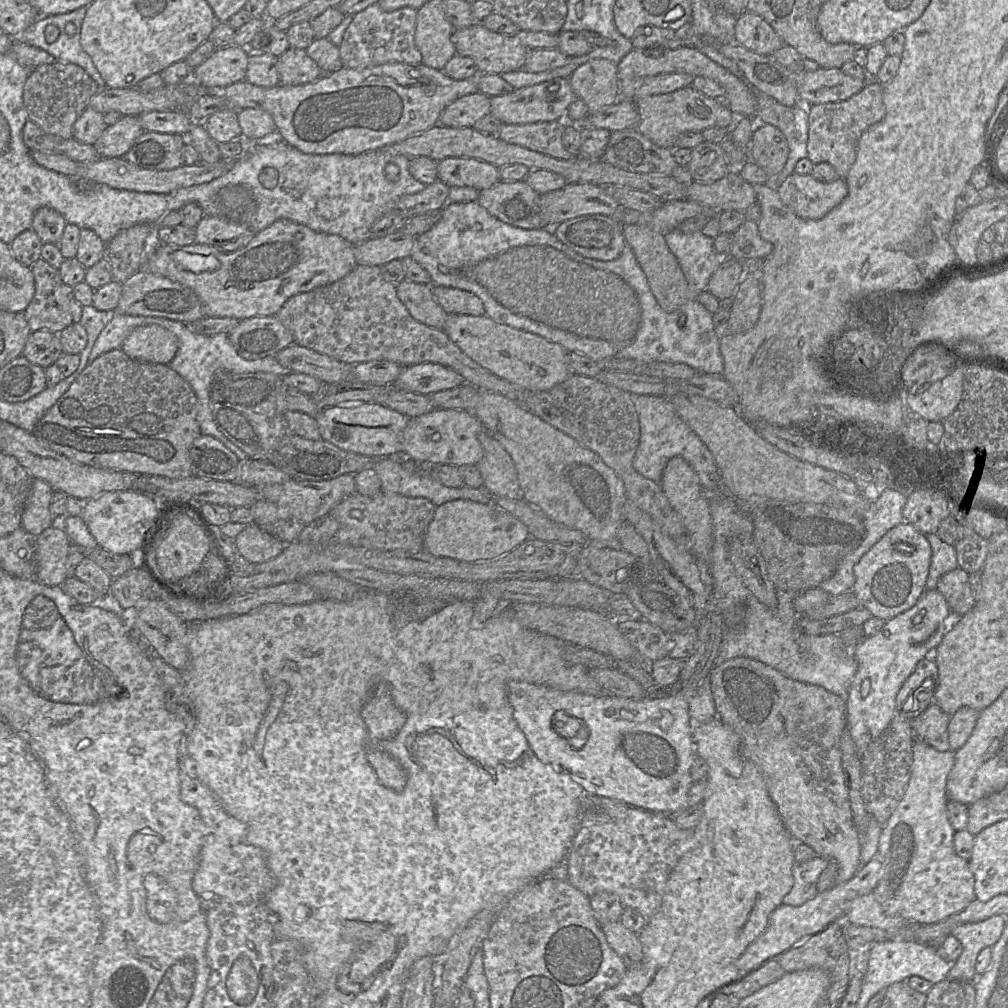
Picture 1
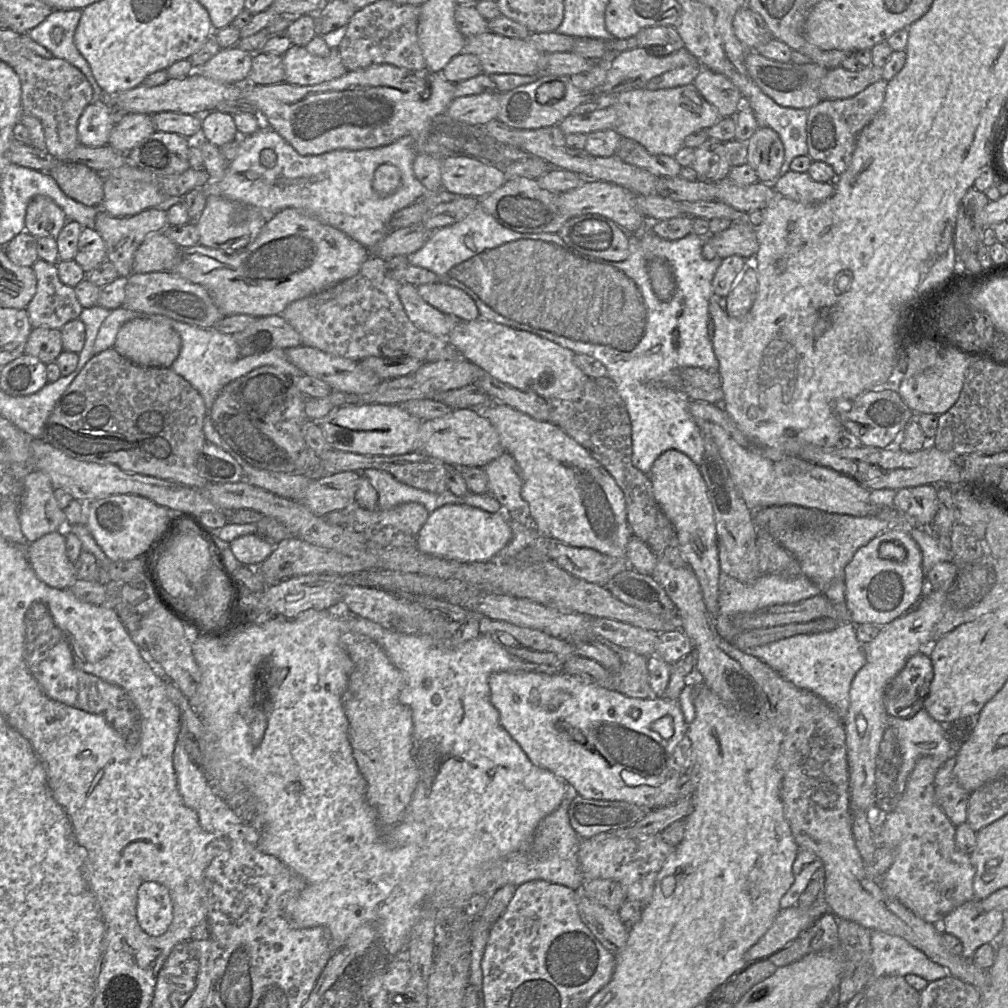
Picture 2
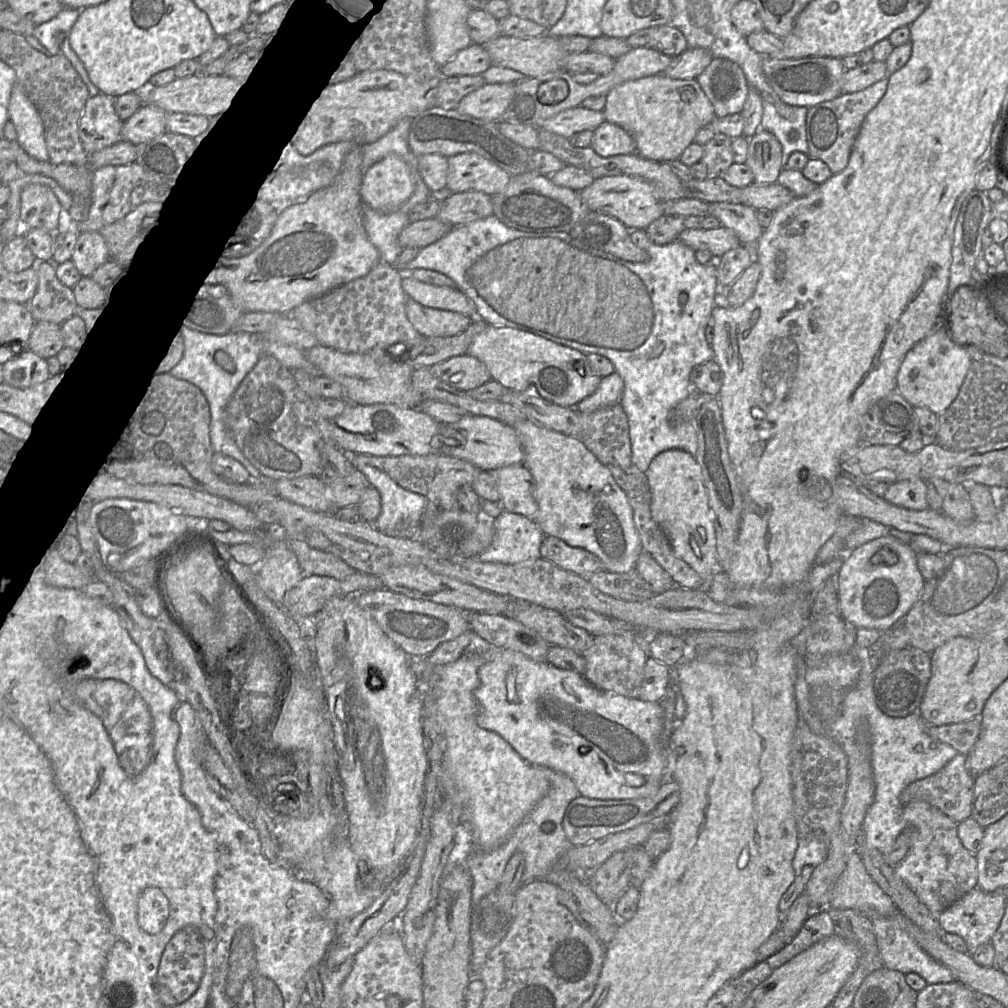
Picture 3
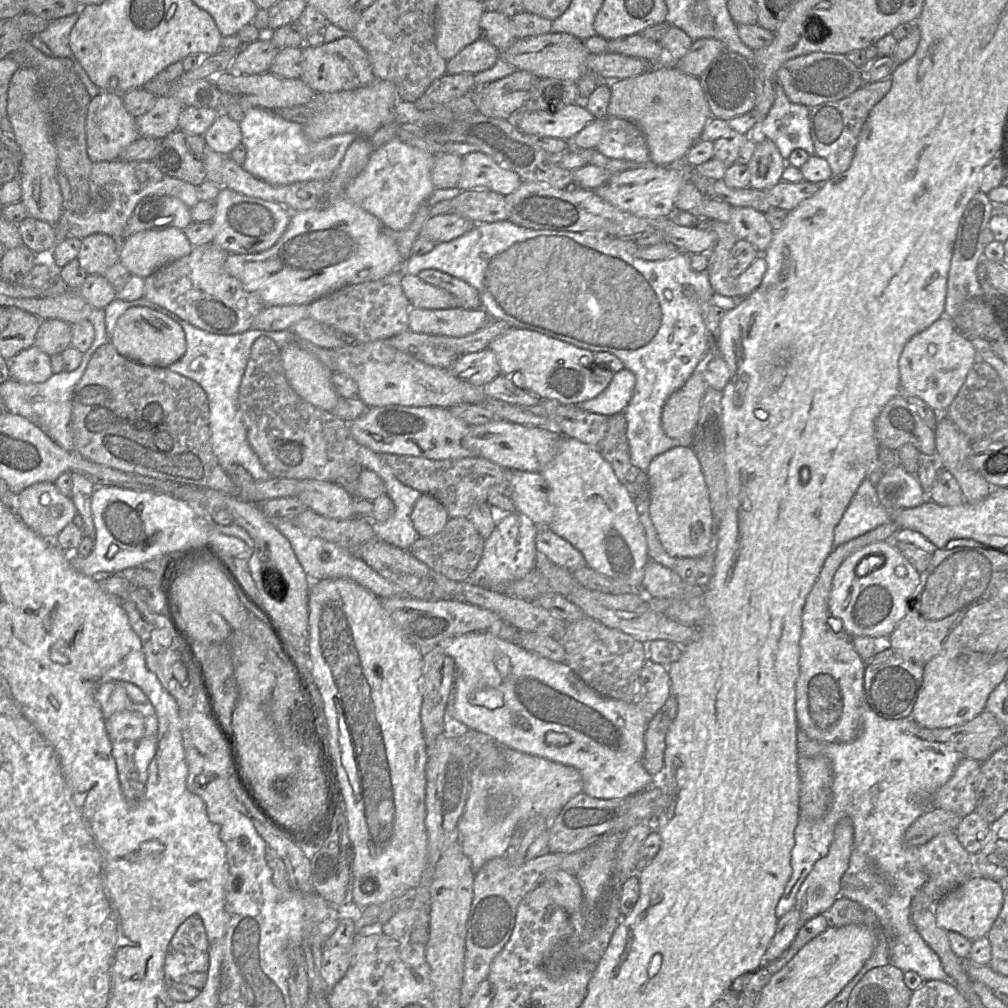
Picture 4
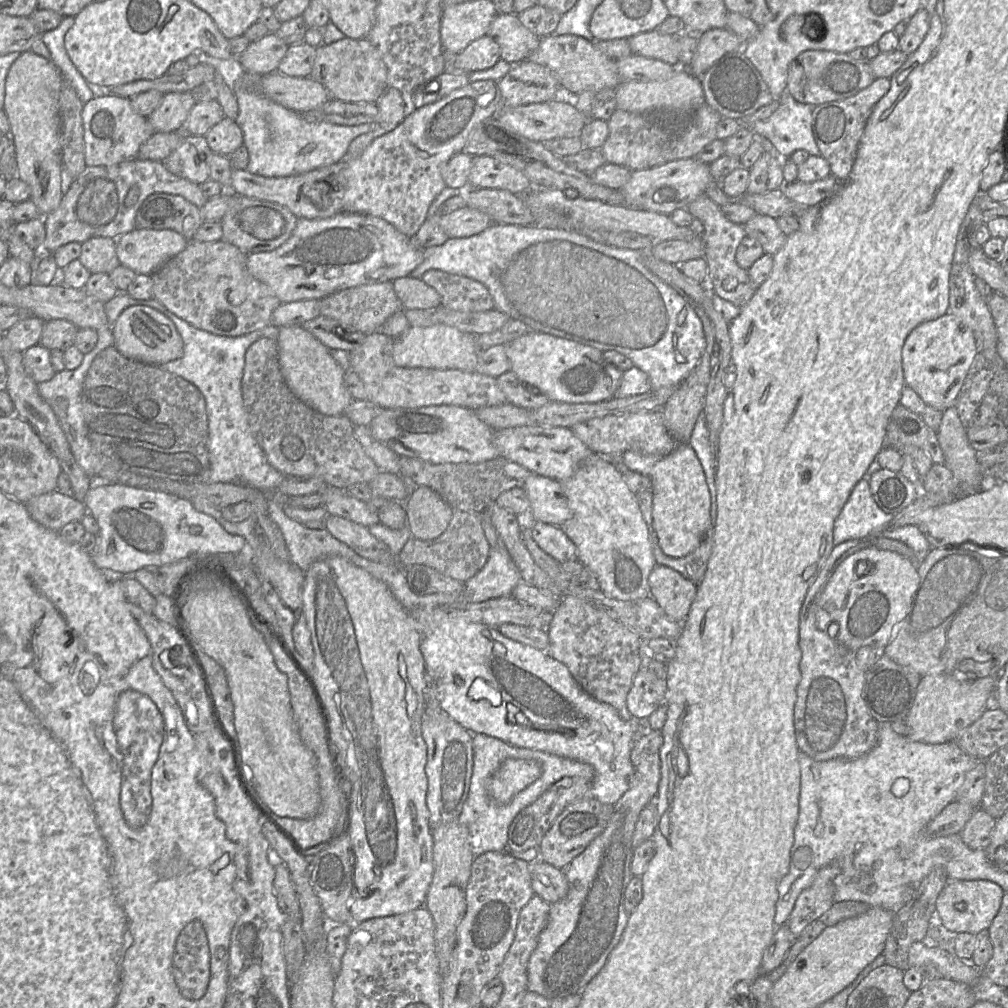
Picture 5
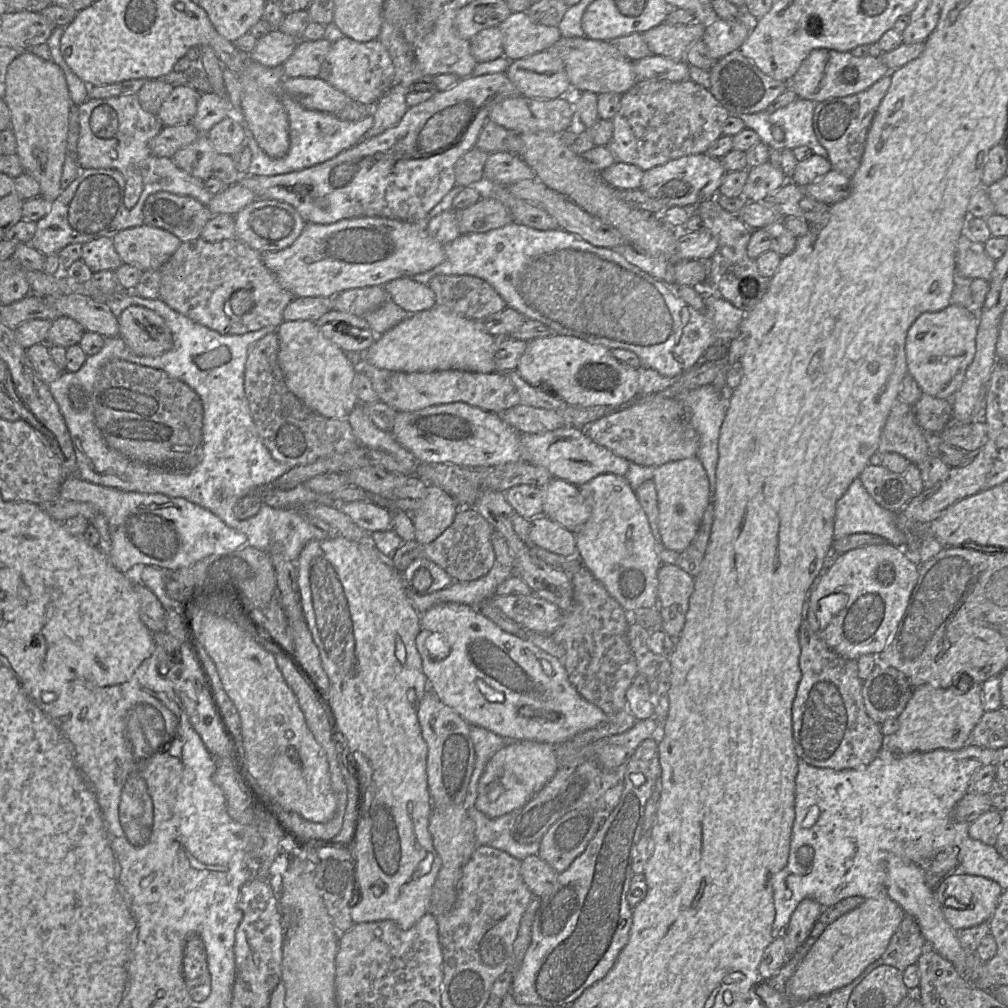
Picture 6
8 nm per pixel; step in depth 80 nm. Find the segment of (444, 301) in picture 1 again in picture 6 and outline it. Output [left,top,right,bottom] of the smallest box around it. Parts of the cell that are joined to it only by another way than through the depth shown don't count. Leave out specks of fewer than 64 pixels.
[383,277,436,314]

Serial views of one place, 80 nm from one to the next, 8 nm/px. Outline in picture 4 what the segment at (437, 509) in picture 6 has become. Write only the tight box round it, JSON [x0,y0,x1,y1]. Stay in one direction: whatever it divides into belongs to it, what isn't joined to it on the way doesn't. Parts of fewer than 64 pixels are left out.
[411,494,449,537]

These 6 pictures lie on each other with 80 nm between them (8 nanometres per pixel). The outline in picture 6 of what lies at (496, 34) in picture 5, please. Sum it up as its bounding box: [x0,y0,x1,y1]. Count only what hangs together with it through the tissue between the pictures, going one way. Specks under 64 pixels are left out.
[498,12,562,62]

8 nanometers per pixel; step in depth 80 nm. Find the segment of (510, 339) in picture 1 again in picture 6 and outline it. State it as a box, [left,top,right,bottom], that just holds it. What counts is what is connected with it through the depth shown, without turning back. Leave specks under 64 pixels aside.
[515,335,640,408]

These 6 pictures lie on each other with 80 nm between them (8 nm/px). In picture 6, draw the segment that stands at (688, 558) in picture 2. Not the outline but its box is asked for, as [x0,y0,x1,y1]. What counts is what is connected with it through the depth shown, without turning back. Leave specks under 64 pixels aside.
[652,457,710,552]

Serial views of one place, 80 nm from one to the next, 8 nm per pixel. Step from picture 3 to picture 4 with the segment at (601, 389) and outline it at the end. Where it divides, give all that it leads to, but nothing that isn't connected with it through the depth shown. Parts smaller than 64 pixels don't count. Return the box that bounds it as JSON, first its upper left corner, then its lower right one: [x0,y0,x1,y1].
[576,369,636,415]

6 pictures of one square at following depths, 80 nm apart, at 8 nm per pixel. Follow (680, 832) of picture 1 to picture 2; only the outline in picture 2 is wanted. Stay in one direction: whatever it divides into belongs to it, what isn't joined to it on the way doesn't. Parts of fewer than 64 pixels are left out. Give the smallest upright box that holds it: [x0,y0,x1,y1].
[578,831,675,906]

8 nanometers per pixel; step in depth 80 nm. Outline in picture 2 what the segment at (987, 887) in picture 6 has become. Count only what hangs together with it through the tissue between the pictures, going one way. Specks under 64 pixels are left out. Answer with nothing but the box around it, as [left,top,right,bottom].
[935,898,1004,960]

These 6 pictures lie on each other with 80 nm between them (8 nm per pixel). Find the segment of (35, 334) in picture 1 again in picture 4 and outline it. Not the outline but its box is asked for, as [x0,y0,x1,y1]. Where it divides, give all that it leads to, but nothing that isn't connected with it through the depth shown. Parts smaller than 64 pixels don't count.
[34,319,72,356]

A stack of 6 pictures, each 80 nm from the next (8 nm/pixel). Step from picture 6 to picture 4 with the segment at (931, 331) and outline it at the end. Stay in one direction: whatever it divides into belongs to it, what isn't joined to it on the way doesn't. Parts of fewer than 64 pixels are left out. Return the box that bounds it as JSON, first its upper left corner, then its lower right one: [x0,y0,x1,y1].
[898,316,976,413]

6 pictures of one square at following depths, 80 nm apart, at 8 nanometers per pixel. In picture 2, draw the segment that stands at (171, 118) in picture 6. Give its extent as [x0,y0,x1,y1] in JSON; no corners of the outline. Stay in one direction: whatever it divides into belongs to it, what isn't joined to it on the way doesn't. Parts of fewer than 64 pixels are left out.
[108,113,156,154]

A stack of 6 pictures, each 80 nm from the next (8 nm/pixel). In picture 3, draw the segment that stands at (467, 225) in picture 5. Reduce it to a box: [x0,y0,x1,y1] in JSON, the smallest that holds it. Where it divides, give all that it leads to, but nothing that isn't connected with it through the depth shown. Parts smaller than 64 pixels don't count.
[398,218,451,249]

